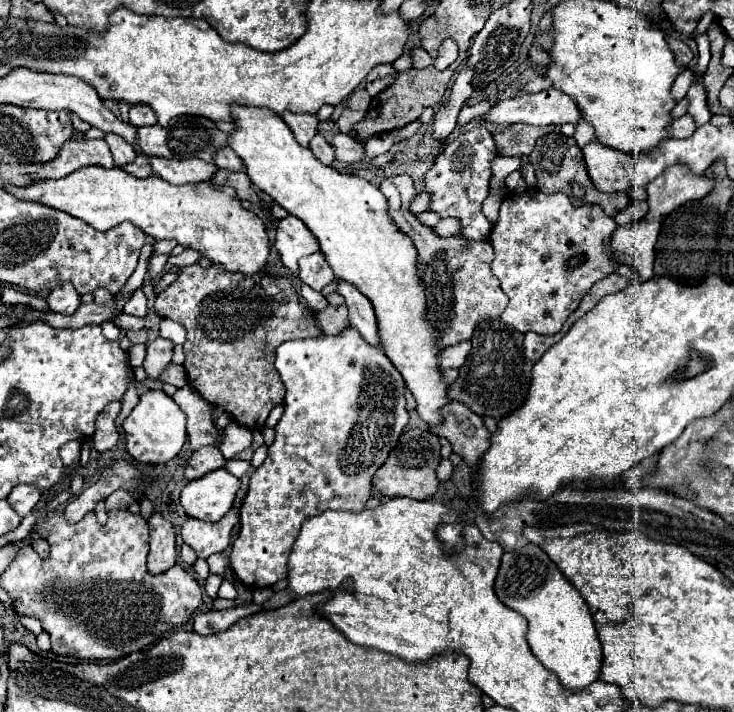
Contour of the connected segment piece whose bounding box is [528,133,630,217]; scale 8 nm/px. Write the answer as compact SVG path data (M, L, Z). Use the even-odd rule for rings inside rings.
M548 133L536 141L534 151L530 153L528 159L534 165L536 187L542 193L564 193L570 197L574 205L592 205L592 203L600 205L604 213L610 217L630 205L630 197L626 193L602 193L594 187L584 163L582 149L574 141L574 137L566 137L562 133Z

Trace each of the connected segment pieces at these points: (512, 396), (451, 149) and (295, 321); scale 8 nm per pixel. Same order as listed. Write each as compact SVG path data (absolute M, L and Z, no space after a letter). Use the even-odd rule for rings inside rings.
M490 319L476 329L476 335L472 337L472 351L460 367L460 377L450 385L448 397L464 403L478 415L500 419L524 401L530 385L530 371L532 361L526 361L522 355L522 333L502 325L500 319Z
M478 125L462 135L458 135L446 149L436 157L434 167L426 173L426 191L432 197L430 209L440 217L456 217L462 223L462 235L466 239L488 239L492 225L482 215L482 201L490 191L492 177L492 161L498 157L498 149L494 143L494 135Z
M200 265L182 267L178 279L176 279L172 285L168 285L168 287L156 297L154 311L156 311L160 317L168 317L168 319L172 319L172 321L182 323L182 325L186 327L186 331L188 331L186 343L184 343L184 353L186 353L184 369L186 369L188 385L190 385L194 391L198 391L210 405L222 407L224 411L228 411L228 413L232 415L234 421L238 421L240 425L244 425L244 427L248 427L248 429L252 429L252 431L264 427L264 423L266 423L270 411L272 411L276 405L280 405L280 403L284 401L284 385L282 385L280 375L278 375L278 371L276 371L276 367L274 367L274 351L276 351L276 347L282 345L282 343L288 341L288 339L310 337L310 335L320 335L320 333L322 333L322 331L316 329L316 325L314 325L312 313L300 305L300 297L298 297L298 293L294 291L292 283L290 283L286 277L272 277L272 275L268 275L268 273L260 273L260 275L256 275L256 279L244 279L244 275L230 275L230 273L224 271L222 267L214 267L214 265L210 265L210 267L206 267L206 269L200 267Z

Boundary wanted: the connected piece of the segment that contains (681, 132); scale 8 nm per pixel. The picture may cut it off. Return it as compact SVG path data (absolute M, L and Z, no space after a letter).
M682 115L680 119L674 119L670 125L672 125L672 127L668 129L668 131L670 131L670 133L668 133L668 137L672 137L672 139L690 137L690 135L694 133L694 129L696 129L694 121L692 121L688 115Z

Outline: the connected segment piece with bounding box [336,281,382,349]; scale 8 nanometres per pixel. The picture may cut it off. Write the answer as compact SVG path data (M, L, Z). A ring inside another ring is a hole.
M338 281L336 291L346 299L346 307L348 307L348 313L350 313L350 323L356 325L360 335L370 345L382 349L380 335L378 335L378 319L376 319L372 303L360 291L356 291L352 285L348 285L344 281Z

